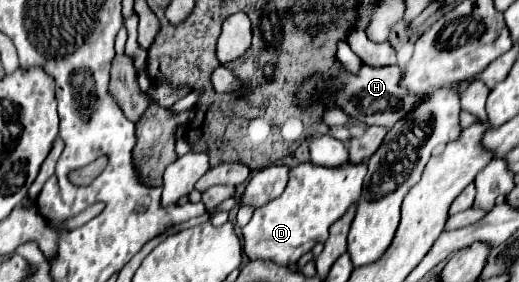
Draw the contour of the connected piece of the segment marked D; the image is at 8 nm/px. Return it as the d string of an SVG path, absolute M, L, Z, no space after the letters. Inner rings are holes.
M299 163L289 171L289 183L285 191L273 199L271 203L257 207L251 221L243 227L243 251L247 253L249 259L271 259L277 265L295 265L299 257L307 251L313 249L315 243L325 243L329 235L329 225L337 221L351 203L355 203L361 195L361 185L363 177L367 173L365 163L343 163L339 167L321 167L315 163Z

